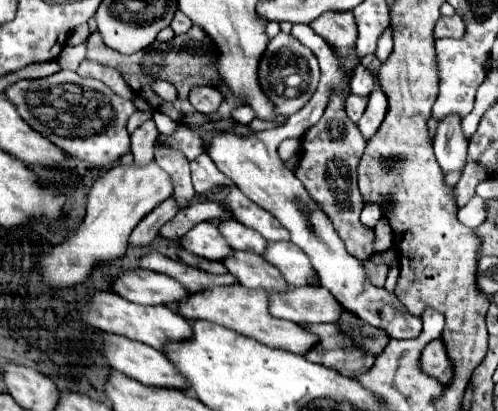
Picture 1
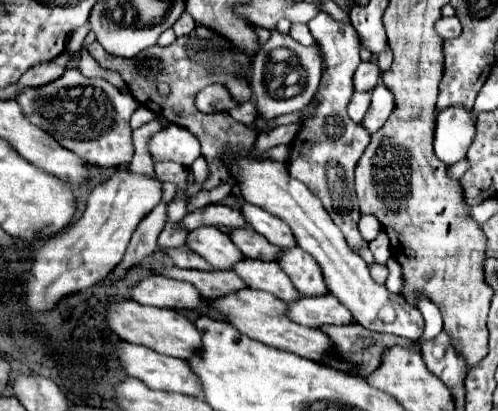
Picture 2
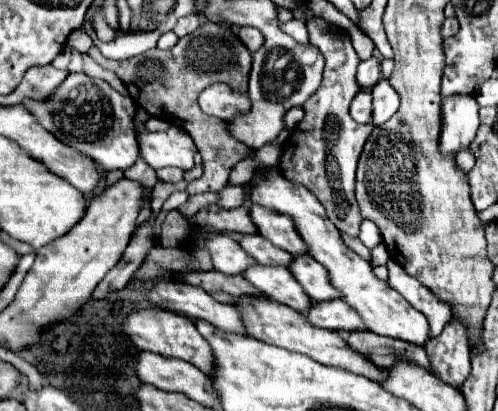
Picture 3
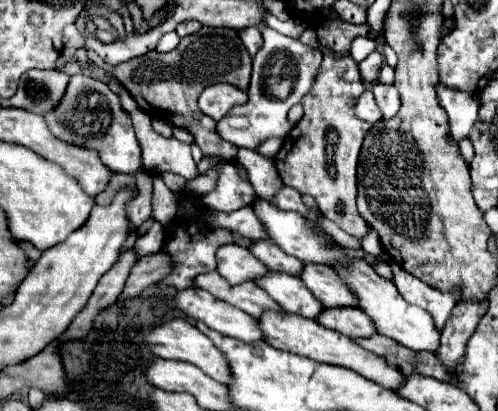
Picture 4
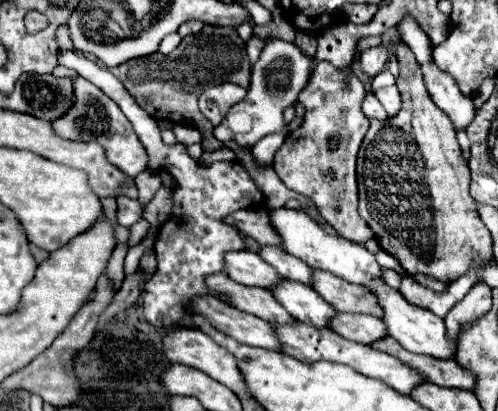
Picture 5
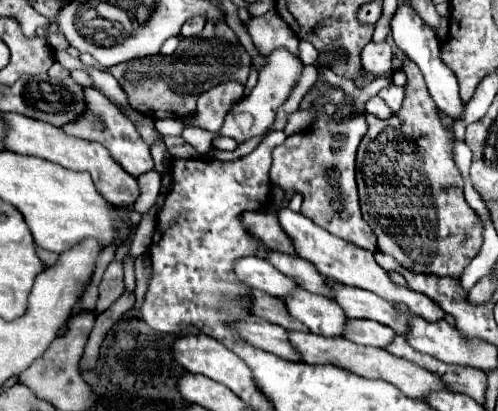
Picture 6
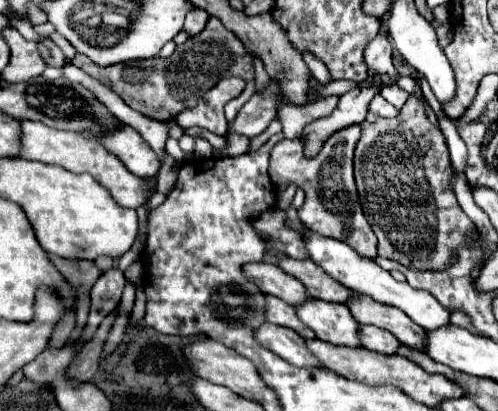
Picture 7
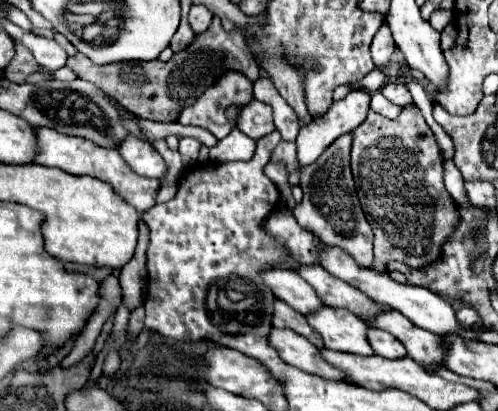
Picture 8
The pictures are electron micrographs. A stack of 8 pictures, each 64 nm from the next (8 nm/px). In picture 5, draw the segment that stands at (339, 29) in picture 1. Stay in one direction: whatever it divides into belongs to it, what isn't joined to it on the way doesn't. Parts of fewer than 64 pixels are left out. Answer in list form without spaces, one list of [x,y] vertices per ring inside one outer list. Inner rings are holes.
[[[320,62],[310,84],[300,92],[298,100],[306,106],[304,124],[290,132],[274,156],[274,172],[286,188],[306,196],[342,238],[364,244],[374,238],[374,232],[358,214],[356,190],[356,154],[370,126],[360,104],[366,96],[362,82],[352,76],[350,68],[336,68],[330,62]]]

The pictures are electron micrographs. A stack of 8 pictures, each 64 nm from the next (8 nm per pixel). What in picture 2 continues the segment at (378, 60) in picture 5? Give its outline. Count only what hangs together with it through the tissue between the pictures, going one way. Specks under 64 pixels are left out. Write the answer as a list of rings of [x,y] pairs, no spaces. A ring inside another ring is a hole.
[[[360,62],[354,74],[356,92],[370,92],[380,80],[380,68],[374,62]]]

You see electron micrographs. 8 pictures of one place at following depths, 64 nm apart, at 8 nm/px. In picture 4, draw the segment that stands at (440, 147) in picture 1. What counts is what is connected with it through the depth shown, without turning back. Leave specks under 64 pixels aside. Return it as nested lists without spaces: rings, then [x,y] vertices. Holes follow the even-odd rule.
[[[436,84],[438,102],[446,110],[450,118],[450,136],[454,142],[460,142],[468,136],[472,124],[478,118],[480,100],[468,92],[456,92],[454,88],[444,88],[444,84]]]

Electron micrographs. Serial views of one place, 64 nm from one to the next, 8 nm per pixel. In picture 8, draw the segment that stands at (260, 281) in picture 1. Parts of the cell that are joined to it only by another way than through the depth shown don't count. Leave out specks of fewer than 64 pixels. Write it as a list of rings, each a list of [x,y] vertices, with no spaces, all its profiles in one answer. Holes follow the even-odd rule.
[[[324,306],[314,314],[308,314],[308,324],[320,332],[324,348],[334,352],[348,352],[358,356],[374,356],[368,344],[368,326],[344,308]]]

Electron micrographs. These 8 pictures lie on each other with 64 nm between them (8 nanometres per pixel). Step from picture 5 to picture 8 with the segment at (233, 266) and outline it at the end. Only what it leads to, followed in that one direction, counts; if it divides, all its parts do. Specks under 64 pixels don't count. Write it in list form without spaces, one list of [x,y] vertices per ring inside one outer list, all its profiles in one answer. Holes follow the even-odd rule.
[[[272,268],[262,274],[264,282],[274,290],[278,300],[284,300],[286,304],[292,304],[296,312],[308,316],[324,306],[324,302],[316,296],[314,288],[304,282],[298,272],[286,270],[286,268]]]

